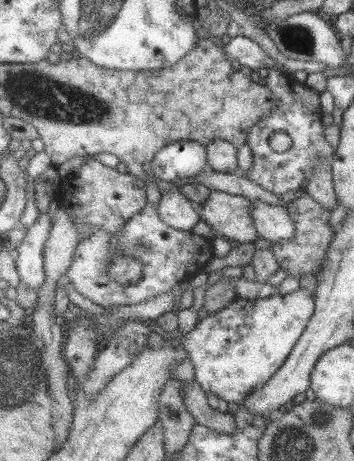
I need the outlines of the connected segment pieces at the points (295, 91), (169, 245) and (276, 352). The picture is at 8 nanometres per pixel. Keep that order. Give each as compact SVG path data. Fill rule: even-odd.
M275 68L268 71L266 86L278 98L278 107L268 118L260 119L249 131L246 143L250 145L254 163L248 169L250 181L260 184L264 190L276 196L286 192L299 192L303 189L314 165L324 159L333 160L334 148L325 138L322 122L320 93L297 81L291 75L280 74ZM274 133L286 133L292 139L292 146L284 152L270 147L270 136Z
M150 202L116 234L110 235L104 228L94 228L90 238L79 241L76 247L72 268L67 276L71 279L70 285L92 300L94 304L112 307L112 305L137 305L140 302L153 299L160 294L166 294L185 279L192 279L203 271L214 257L210 240L186 230L176 230L162 222L157 208ZM114 253L126 253L136 257L142 266L142 280L136 284L122 286L108 276L108 263L112 261Z
M300 288L286 296L270 295L266 298L242 300L234 299L227 307L215 313L209 313L204 319L197 321L196 328L185 334L181 340L195 370L196 382L206 393L216 394L216 397L227 401L230 406L238 406L247 400L256 390L274 376L290 355L291 350L303 334L308 321L315 311L315 295Z

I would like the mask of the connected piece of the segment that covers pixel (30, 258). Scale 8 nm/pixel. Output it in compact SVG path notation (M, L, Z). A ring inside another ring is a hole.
M44 213L36 224L29 227L25 240L19 246L16 256L22 280L37 293L48 280L46 266L46 241L52 235L54 218Z

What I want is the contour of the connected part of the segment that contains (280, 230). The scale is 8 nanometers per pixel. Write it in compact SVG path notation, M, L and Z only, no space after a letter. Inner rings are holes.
M254 199L250 214L258 236L269 240L272 244L288 240L296 233L295 222L287 208L282 205L270 205L260 199Z

